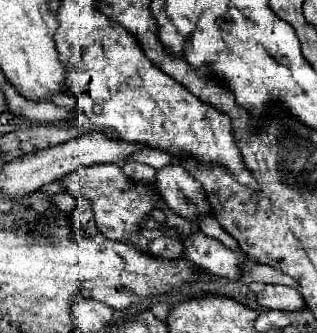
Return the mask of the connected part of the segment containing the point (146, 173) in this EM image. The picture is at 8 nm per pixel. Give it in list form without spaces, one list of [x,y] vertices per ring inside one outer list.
[[[128,161],[122,169],[126,171],[126,175],[128,175],[130,179],[136,177],[136,181],[142,181],[142,183],[148,181],[148,183],[156,185],[156,183],[154,183],[154,173],[156,173],[156,169],[150,167],[150,165],[144,165],[144,163],[140,163],[140,161]]]

